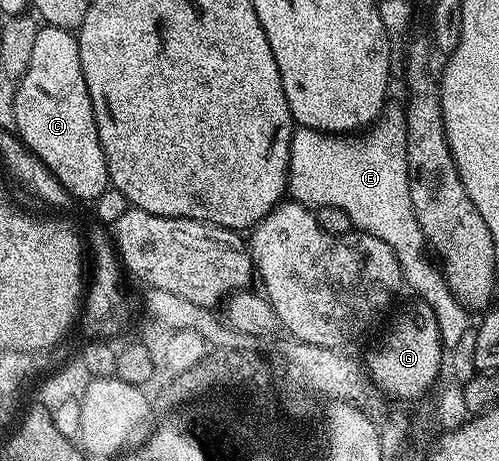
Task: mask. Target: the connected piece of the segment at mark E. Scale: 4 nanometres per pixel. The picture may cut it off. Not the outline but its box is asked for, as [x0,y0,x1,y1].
[288,104,471,351]

